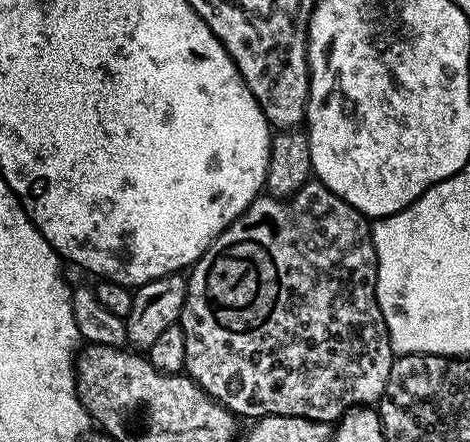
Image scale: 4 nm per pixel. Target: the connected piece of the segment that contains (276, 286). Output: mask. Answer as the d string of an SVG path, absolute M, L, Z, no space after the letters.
M318 180L306 182L292 198L286 200L270 196L256 198L254 204L224 234L217 236L217 240L213 240L210 248L195 261L194 266L190 267L185 304L177 323L185 332L183 369L187 377L192 378L206 394L217 399L232 414L244 419L247 417L247 420L276 414L334 423L355 406L371 406L378 403L389 380L393 351L387 325L375 295L377 256L371 239L371 227L372 223L366 214L341 200L341 196L329 192L329 188L325 188Z

